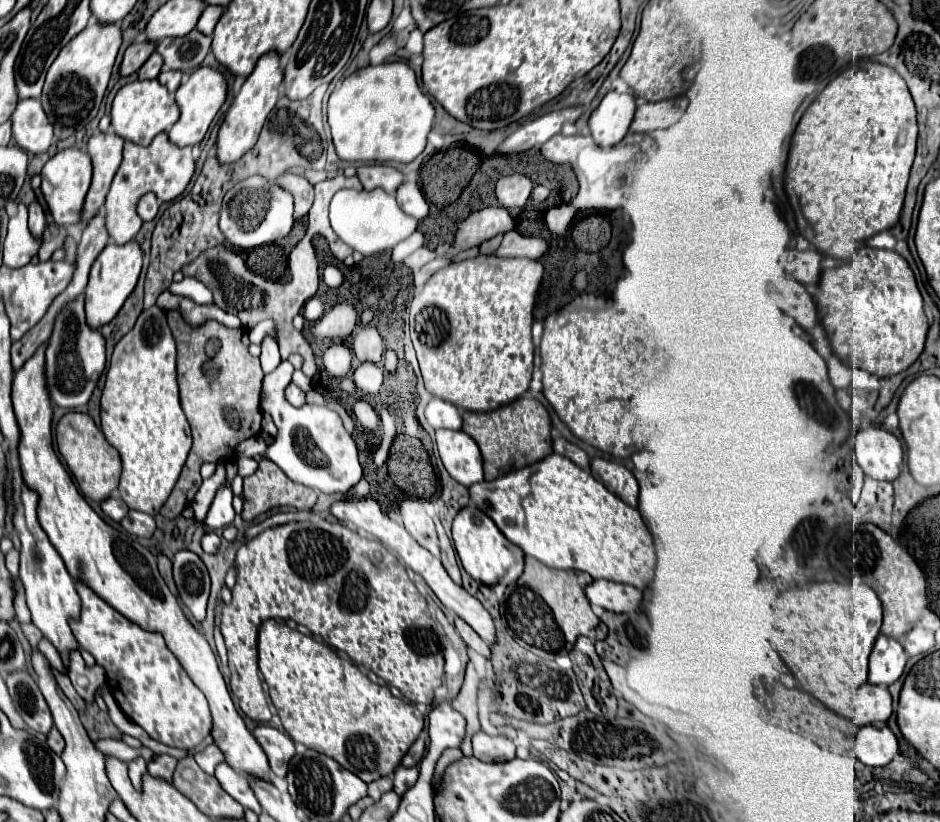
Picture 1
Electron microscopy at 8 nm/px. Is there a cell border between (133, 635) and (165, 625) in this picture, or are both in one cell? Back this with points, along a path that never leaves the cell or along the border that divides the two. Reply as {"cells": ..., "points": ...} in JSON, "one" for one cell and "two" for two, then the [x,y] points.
{"cells":"two","points":[[108,605],[124,615],[128,621],[144,629],[144,631],[160,633],[168,649],[180,662]]}

